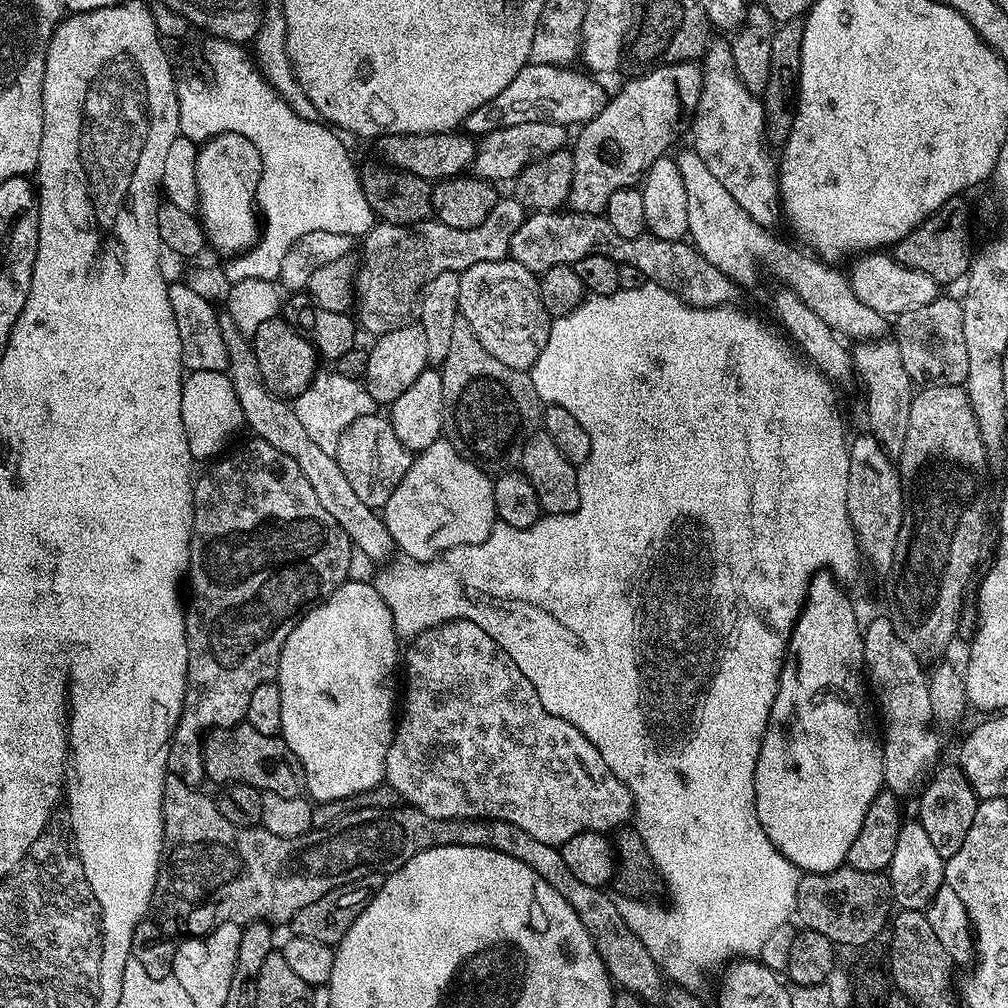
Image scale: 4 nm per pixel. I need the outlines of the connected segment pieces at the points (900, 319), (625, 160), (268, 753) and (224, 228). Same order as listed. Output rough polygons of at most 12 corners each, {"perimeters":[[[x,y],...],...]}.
{"perimeters":[[[937,298],[895,317],[920,386],[968,379],[964,310]],[[699,63],[661,64],[575,133],[567,207],[603,213],[691,121]],[[241,722],[203,737],[216,786],[304,796],[302,762],[280,736]],[[227,132],[199,145],[198,212],[211,247],[262,231],[259,150]]]}

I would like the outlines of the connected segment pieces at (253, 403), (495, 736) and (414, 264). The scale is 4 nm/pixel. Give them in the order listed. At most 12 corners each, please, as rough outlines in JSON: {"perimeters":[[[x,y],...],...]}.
{"perimeters":[[[219,317],[227,374],[255,439],[298,462],[318,502],[375,564],[396,547],[383,517],[274,395],[249,337]],[[469,620],[406,648],[385,781],[561,846],[633,819]],[[500,198],[470,230],[435,218],[363,237],[359,327],[398,330],[427,281],[505,259],[526,210]]]}

